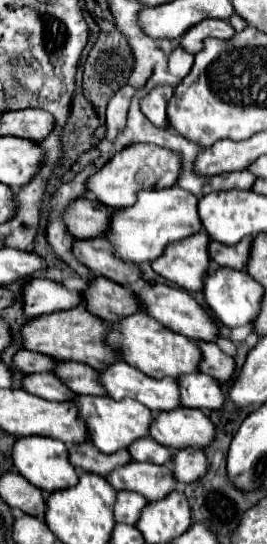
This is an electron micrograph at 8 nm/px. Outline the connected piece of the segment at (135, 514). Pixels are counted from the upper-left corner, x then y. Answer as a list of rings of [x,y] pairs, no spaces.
[[[119,491],[117,503],[115,503],[115,521],[135,525],[145,505],[147,505],[147,499],[143,495],[133,493],[133,491]]]

